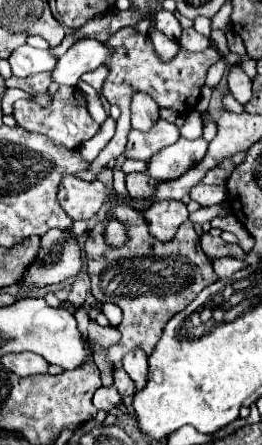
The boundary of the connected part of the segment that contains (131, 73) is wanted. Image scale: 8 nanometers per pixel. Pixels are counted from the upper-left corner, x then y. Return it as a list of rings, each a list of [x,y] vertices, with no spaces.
[[[121,27],[115,35],[109,37],[109,41],[103,41],[107,43],[107,47],[111,47],[111,59],[107,63],[103,63],[107,69],[109,69],[109,75],[107,79],[103,81],[103,87],[101,87],[101,95],[111,103],[111,105],[117,105],[121,109],[121,117],[117,119],[117,131],[113,135],[113,139],[105,145],[105,149],[97,155],[97,159],[93,163],[89,163],[89,171],[93,175],[101,173],[103,167],[119,157],[123,153],[123,147],[125,147],[125,137],[131,129],[131,123],[129,123],[129,103],[131,103],[131,95],[137,93],[137,91],[145,91],[149,93],[155,103],[159,107],[167,107],[167,109],[175,109],[179,113],[189,113],[191,107],[195,109],[197,103],[199,103],[199,95],[201,95],[201,87],[205,85],[205,75],[207,75],[207,69],[219,61],[219,55],[213,47],[207,47],[205,51],[201,53],[193,53],[193,51],[187,51],[183,47],[179,47],[179,53],[171,59],[171,61],[161,61],[159,55],[155,53],[155,47],[151,43],[151,39],[147,35],[141,35],[137,33],[133,27]]]

